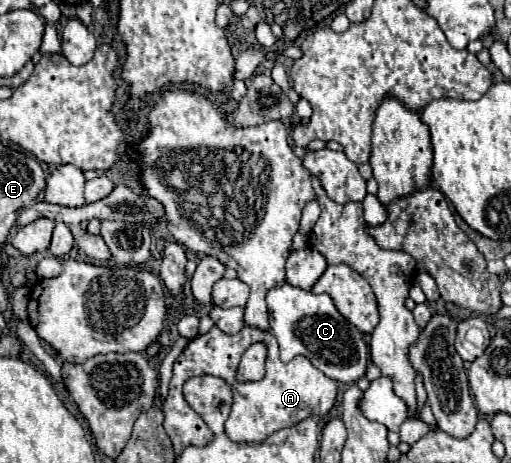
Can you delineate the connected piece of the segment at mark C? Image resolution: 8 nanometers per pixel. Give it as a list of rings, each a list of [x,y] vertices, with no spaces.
[[[284,283],[266,295],[266,303],[270,313],[270,333],[278,339],[280,359],[284,363],[302,355],[334,381],[354,383],[364,377],[368,365],[364,335],[338,313],[330,295],[314,295],[312,291]]]

